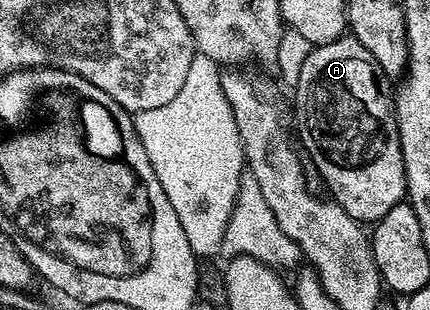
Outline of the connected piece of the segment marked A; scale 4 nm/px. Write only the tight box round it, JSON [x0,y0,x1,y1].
[293,36,407,224]

